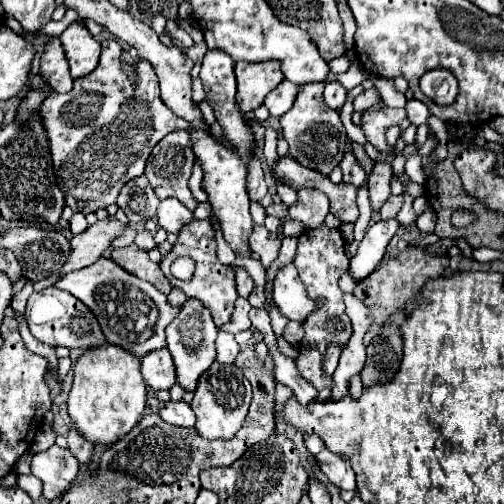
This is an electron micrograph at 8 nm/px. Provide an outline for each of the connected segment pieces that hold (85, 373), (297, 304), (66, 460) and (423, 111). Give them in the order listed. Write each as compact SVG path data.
M115 344L89 348L75 362L67 408L75 428L93 444L113 444L141 420L145 408L145 380L139 368L141 360L123 348L115 348Z
M293 264L279 270L275 278L273 300L285 318L297 322L303 322L315 308L315 302L307 296L303 282L299 280L297 268Z
M51 446L33 456L31 474L43 482L43 496L55 500L73 486L79 474L79 462L73 458L69 448Z
M407 100L405 104L405 112L407 112L407 118L411 120L411 124L419 126L419 124L425 124L427 122L427 116L429 116L429 108L419 102L419 100Z

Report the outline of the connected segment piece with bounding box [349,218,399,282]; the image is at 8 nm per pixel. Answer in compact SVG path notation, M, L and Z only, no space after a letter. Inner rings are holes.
M391 218L385 222L379 220L367 230L365 238L359 242L357 254L349 262L349 274L355 282L363 282L375 270L397 228L399 228L399 220Z

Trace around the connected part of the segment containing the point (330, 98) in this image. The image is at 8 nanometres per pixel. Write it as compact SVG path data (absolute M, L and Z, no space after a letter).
M327 82L325 84L325 104L339 110L345 104L347 90L343 88L341 82Z

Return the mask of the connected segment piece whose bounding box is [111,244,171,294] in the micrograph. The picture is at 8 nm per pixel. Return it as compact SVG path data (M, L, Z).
M135 244L127 246L127 248L117 248L111 252L111 260L115 260L121 268L125 268L127 272L135 274L137 278L143 278L147 282L151 282L155 288L159 288L163 294L169 294L171 284L169 280L163 276L159 264L151 262L147 252L137 248Z

